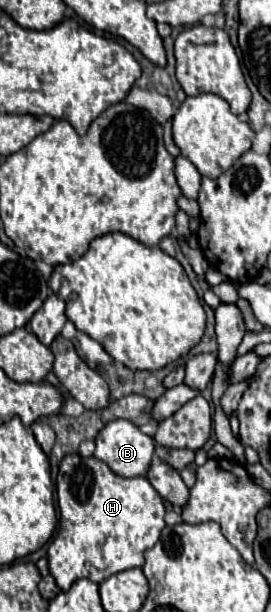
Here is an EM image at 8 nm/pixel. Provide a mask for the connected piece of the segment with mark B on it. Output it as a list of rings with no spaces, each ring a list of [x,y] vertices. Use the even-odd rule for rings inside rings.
[[[129,420],[109,422],[95,438],[95,456],[115,474],[125,478],[143,476],[149,470],[155,442]]]

